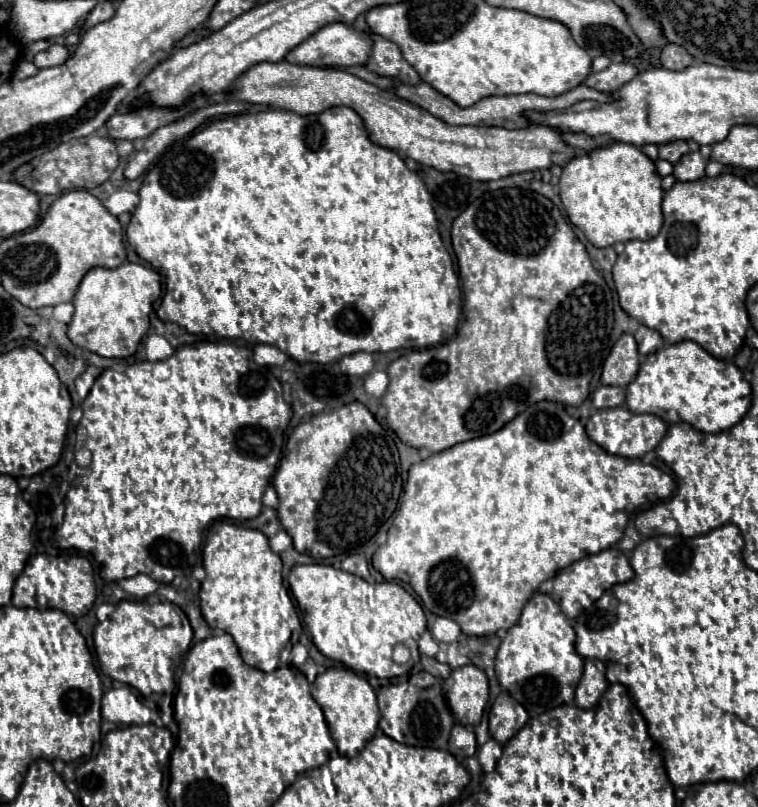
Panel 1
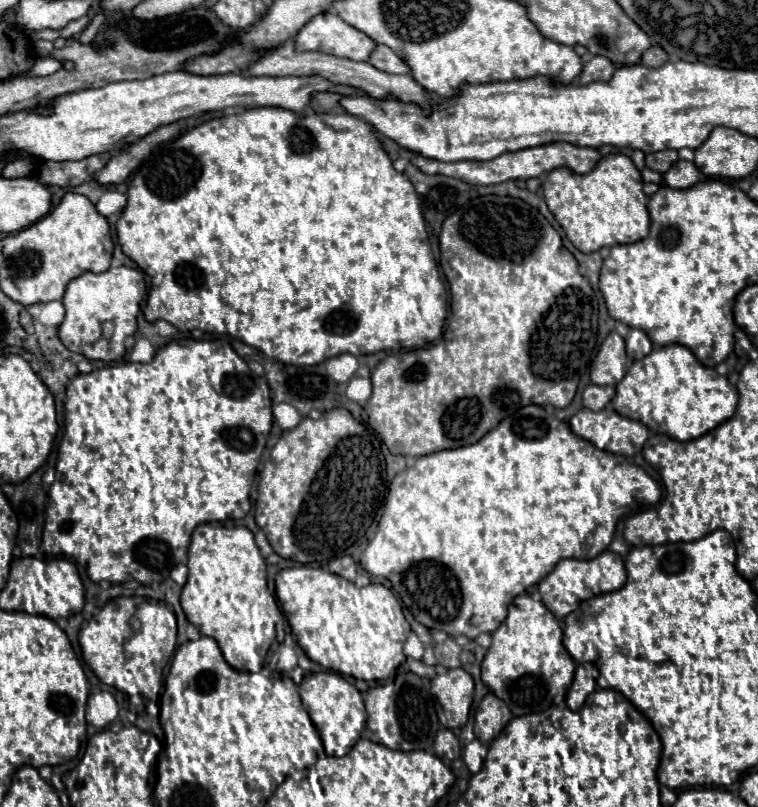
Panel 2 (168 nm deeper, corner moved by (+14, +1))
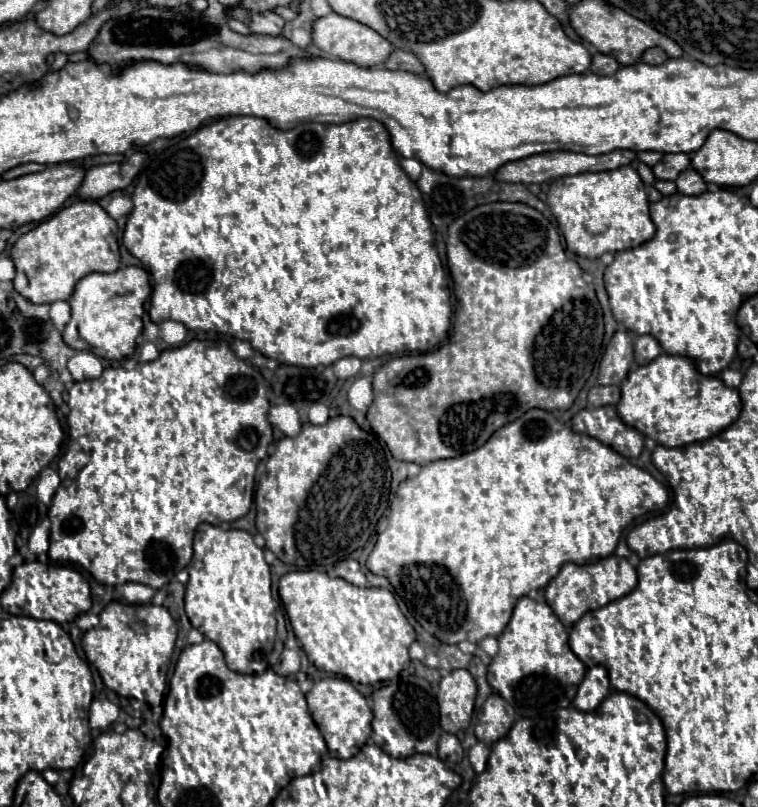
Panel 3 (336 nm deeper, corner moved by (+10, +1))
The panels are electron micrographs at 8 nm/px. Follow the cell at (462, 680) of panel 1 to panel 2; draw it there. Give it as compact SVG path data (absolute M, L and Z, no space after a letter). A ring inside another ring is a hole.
M448 669L444 675L436 675L432 679L432 695L440 703L440 723L448 729L462 727L468 721L470 705L472 705L472 693L474 693L474 681L464 669Z

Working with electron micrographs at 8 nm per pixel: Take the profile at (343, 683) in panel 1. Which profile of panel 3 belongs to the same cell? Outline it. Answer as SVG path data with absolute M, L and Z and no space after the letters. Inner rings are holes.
M326 677L310 689L310 693L306 695L306 701L308 701L308 709L312 713L312 719L316 721L322 737L326 739L330 757L336 757L336 759L354 757L372 733L372 725L370 725L372 711L364 699L364 695L358 693L356 687L346 679Z

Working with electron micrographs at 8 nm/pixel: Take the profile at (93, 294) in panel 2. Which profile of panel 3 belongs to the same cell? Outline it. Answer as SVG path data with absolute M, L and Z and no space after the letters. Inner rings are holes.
M122 267L114 273L86 275L78 281L70 297L72 319L62 333L64 343L78 351L92 351L108 361L130 357L136 347L136 337L142 333L144 303L150 293L150 275L142 267Z

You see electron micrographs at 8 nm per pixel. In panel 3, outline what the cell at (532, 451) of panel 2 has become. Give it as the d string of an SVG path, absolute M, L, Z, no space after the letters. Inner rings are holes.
M530 409L516 421L500 427L480 449L474 449L470 453L464 453L454 459L442 459L434 461L422 467L422 471L416 475L416 479L408 479L400 483L396 491L396 499L390 505L390 525L384 533L380 533L366 567L374 575L386 577L394 591L406 601L406 607L412 611L416 621L436 639L448 645L456 645L464 639L472 643L480 643L484 637L498 637L504 627L508 625L512 617L512 609L516 601L522 595L528 595L528 591L534 589L544 589L552 577L560 571L564 563L576 563L576 565L586 565L596 559L610 557L616 549L616 543L622 535L622 529L632 523L632 519L650 513L650 511L662 511L669 500L669 492L664 485L660 485L648 471L632 465L626 457L616 453L614 449L602 445L598 439L582 433L574 433L568 425L560 423L552 413L544 409Z

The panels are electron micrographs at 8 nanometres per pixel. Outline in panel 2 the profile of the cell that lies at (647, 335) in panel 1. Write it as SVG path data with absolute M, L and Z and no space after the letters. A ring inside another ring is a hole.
M630 329L628 335L624 337L624 341L626 341L626 353L630 359L642 359L652 351L650 339L640 329Z

